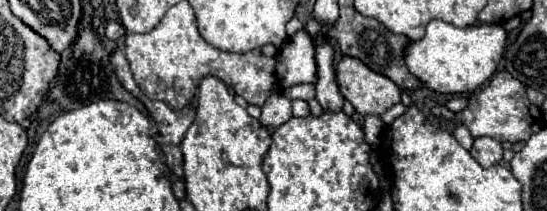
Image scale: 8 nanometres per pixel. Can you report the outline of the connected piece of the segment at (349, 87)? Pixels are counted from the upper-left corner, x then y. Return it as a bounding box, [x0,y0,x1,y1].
[335,56,401,116]

